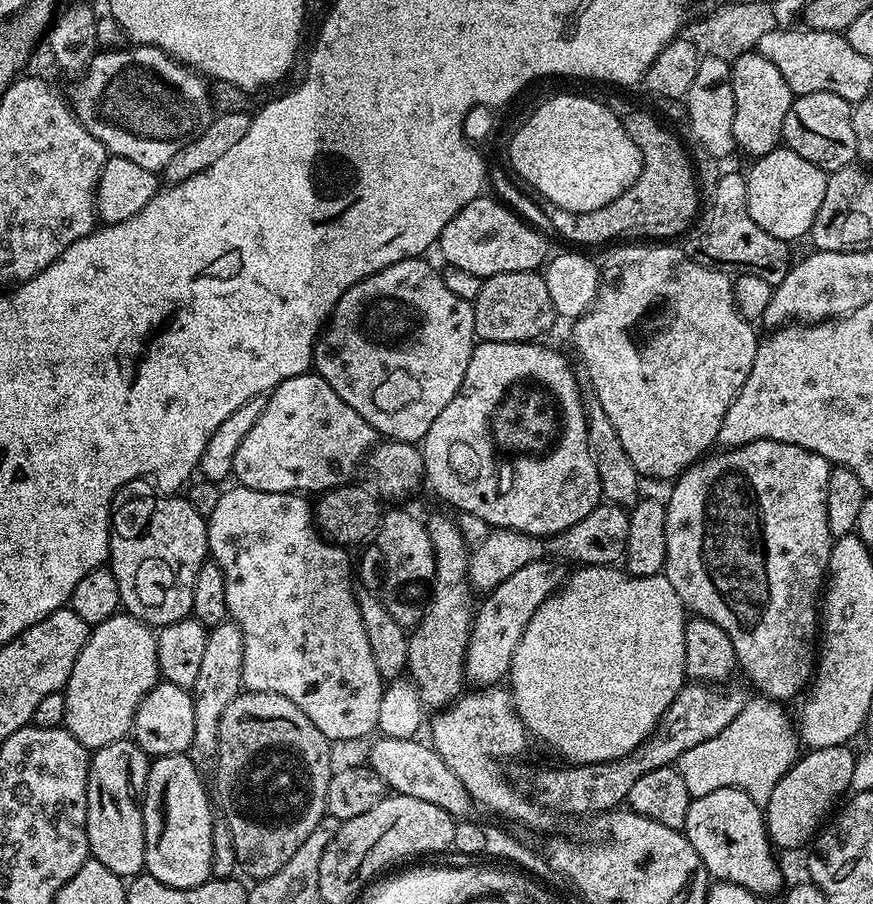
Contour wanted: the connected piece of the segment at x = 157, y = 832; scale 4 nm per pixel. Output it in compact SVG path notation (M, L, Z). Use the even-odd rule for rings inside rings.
M187 755L157 756L149 763L148 781L144 787L144 868L147 875L158 878L171 888L193 888L202 886L213 879L212 855L212 804L208 801L208 792L204 789L205 777L192 765Z

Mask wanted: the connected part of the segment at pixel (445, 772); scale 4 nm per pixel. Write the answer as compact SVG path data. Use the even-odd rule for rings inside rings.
M380 736L371 741L372 749L368 752L367 767L371 768L378 778L382 778L385 789L397 796L422 798L422 802L434 802L434 806L442 806L453 818L468 818L473 815L474 801L472 795L462 786L458 774L442 762L431 743L420 741L420 738L403 740Z

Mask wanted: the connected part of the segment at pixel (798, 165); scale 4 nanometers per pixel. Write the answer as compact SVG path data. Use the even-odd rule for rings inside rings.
M786 146L755 157L751 163L752 169L746 172L746 202L750 218L754 218L766 234L774 234L779 240L795 242L799 236L807 237L818 208L822 206L829 173L814 166L814 162L806 162L802 154L794 154L794 150Z

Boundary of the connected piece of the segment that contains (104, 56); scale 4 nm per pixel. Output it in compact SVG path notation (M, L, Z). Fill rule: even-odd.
M151 44L97 51L77 80L80 81L72 88L70 107L80 124L86 126L86 130L90 130L90 134L94 134L94 138L98 138L111 155L130 158L130 162L138 162L138 166L154 173L163 170L166 162L170 162L170 158L174 158L174 154L178 154L188 140L202 134L214 115L212 96L208 93L209 81Z

